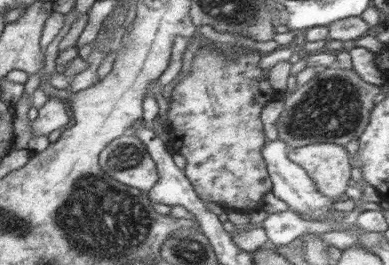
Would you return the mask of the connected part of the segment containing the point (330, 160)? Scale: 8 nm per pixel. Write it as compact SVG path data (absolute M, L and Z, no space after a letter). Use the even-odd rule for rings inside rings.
M314 143L290 148L288 157L300 165L315 181L318 190L334 203L349 187L352 164L345 146L334 143Z

